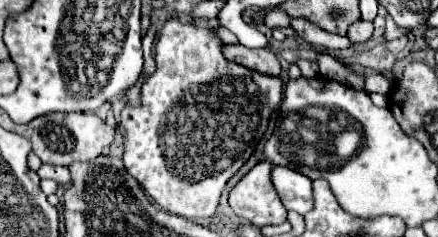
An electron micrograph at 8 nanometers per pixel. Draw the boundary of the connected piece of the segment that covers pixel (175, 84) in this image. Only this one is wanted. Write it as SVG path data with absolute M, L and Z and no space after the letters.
M170 18L164 22L162 30L158 32L158 38L156 38L156 48L154 48L154 58L156 58L156 72L146 80L146 84L142 86L142 106L138 108L124 108L122 110L122 118L120 118L120 126L124 128L124 154L122 154L122 160L124 160L124 166L126 170L140 182L140 186L166 210L166 212L172 212L172 214L178 214L178 216L184 216L184 218L210 218L214 212L216 212L216 206L218 206L218 200L220 200L220 192L222 188L226 186L228 178L232 174L236 174L242 164L250 158L250 154L254 152L256 144L260 142L260 138L264 136L266 128L268 128L268 120L270 120L270 114L278 108L278 104L282 102L282 82L280 78L270 78L270 76L264 76L264 74L258 74L258 72L252 72L244 66L238 66L234 62L228 62L222 54L222 48L220 48L220 38L214 30L210 28L196 28L194 24L182 24L178 22L176 18Z

